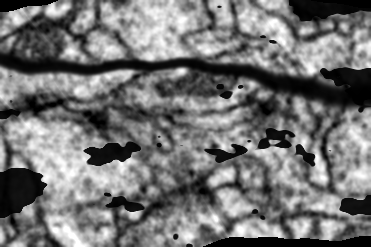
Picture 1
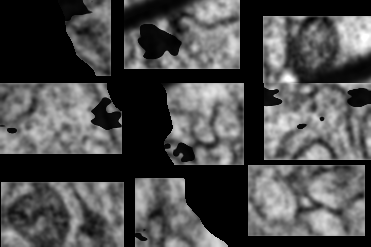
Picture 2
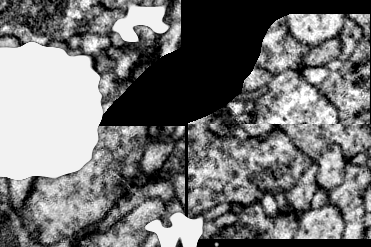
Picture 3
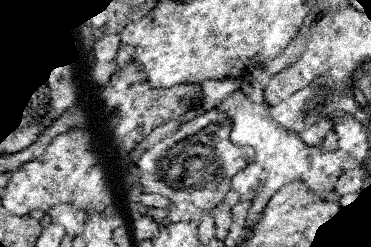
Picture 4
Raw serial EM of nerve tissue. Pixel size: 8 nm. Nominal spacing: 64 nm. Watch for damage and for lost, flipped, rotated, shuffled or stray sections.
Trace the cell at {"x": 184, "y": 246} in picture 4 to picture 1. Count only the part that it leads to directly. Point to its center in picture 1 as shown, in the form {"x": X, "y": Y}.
{"x": 326, "y": 53}

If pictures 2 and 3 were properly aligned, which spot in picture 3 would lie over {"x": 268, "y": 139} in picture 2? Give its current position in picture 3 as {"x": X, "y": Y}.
{"x": 232, "y": 158}

